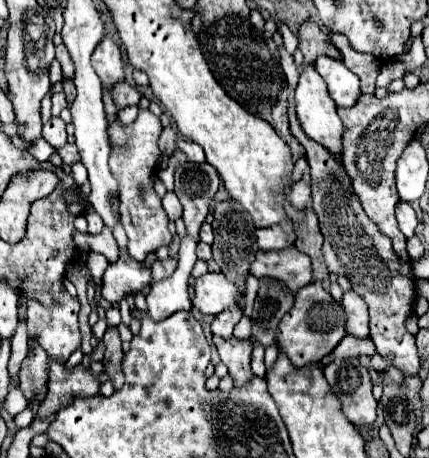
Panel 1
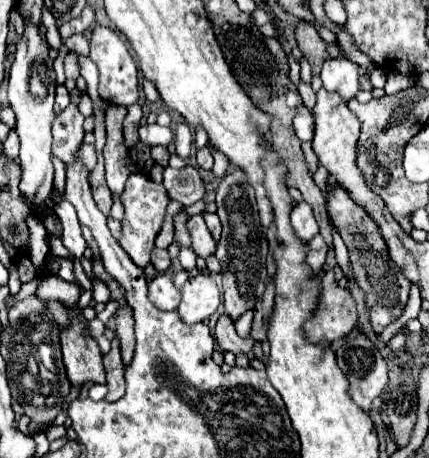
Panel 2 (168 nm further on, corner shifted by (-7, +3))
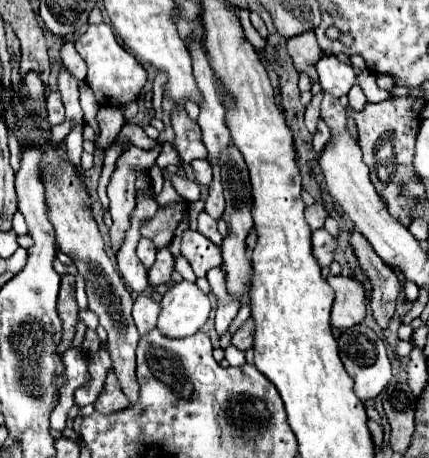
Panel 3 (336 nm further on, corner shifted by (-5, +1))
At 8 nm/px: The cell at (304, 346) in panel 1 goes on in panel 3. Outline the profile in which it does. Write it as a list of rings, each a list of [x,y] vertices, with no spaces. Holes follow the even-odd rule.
[[[328,277],[330,287],[336,293],[334,305],[332,305],[332,315],[330,315],[330,325],[334,329],[348,329],[352,325],[362,323],[366,315],[366,293],[364,287],[352,279],[352,277]]]

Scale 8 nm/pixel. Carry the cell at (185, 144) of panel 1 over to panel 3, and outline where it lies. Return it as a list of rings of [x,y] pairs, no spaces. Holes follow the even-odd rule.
[[[198,159],[192,163],[192,169],[194,169],[194,175],[198,179],[198,183],[202,185],[210,185],[210,179],[212,179],[212,169],[208,165],[206,159]]]

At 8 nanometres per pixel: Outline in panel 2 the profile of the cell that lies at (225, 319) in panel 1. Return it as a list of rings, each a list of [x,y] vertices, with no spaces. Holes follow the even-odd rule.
[[[232,165],[232,169],[220,181],[216,191],[216,205],[218,205],[216,213],[224,227],[222,239],[218,241],[218,249],[216,249],[216,259],[224,267],[222,271],[224,305],[226,305],[226,313],[232,319],[238,319],[244,311],[252,309],[256,299],[260,299],[264,293],[266,257],[268,257],[268,239],[260,225],[254,189],[240,167]]]

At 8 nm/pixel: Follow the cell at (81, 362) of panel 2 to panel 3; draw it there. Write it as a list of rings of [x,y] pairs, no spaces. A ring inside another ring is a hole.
[[[64,275],[60,283],[60,295],[58,295],[58,315],[62,319],[62,341],[58,345],[58,353],[64,355],[68,349],[72,349],[74,337],[76,337],[76,323],[78,323],[78,305],[74,297],[74,277]]]

